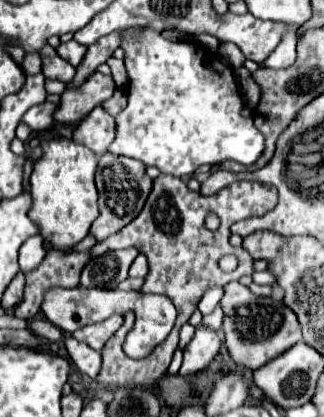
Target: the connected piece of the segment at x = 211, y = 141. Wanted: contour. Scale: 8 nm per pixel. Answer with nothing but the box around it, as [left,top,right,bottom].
[110,27,264,177]

